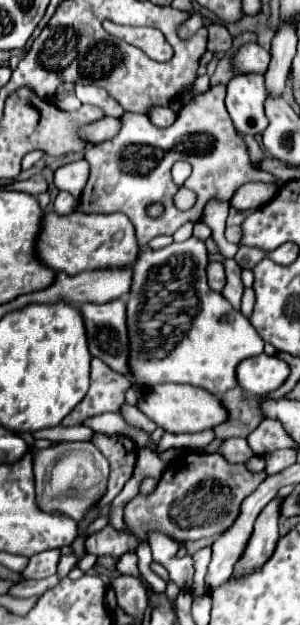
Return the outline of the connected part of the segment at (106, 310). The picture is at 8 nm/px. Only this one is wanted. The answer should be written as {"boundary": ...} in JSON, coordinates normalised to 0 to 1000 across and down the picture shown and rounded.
{"boundary":[[[403,478],[357,488],[270,488],[283,507],[297,562],[310,571],[357,581],[377,594],[423,600],[430,590],[430,539],[423,539],[423,494]]]}

